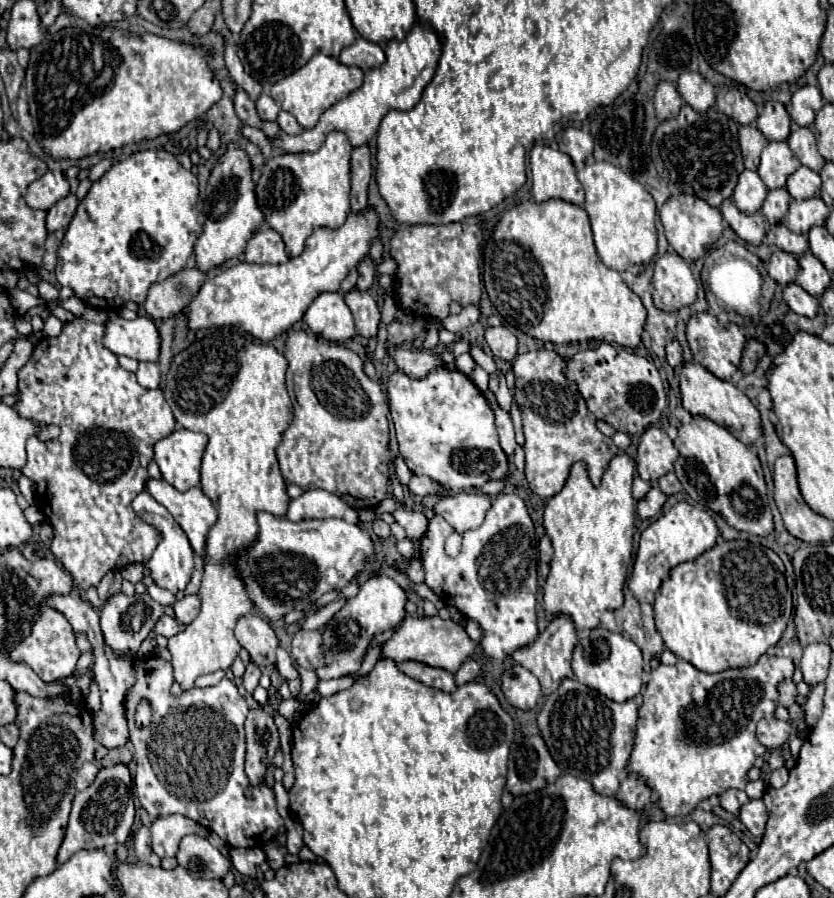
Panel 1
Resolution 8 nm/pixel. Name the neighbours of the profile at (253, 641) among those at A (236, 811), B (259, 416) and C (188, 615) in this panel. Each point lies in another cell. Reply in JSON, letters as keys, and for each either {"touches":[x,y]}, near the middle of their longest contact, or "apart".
{"A":"apart","B":{"touches":[235,627]},"C":"apart"}

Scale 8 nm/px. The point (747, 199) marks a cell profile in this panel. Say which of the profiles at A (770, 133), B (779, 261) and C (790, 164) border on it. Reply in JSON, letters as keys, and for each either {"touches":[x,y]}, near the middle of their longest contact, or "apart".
{"A":"apart","B":"apart","C":{"touches":[762,180]}}

